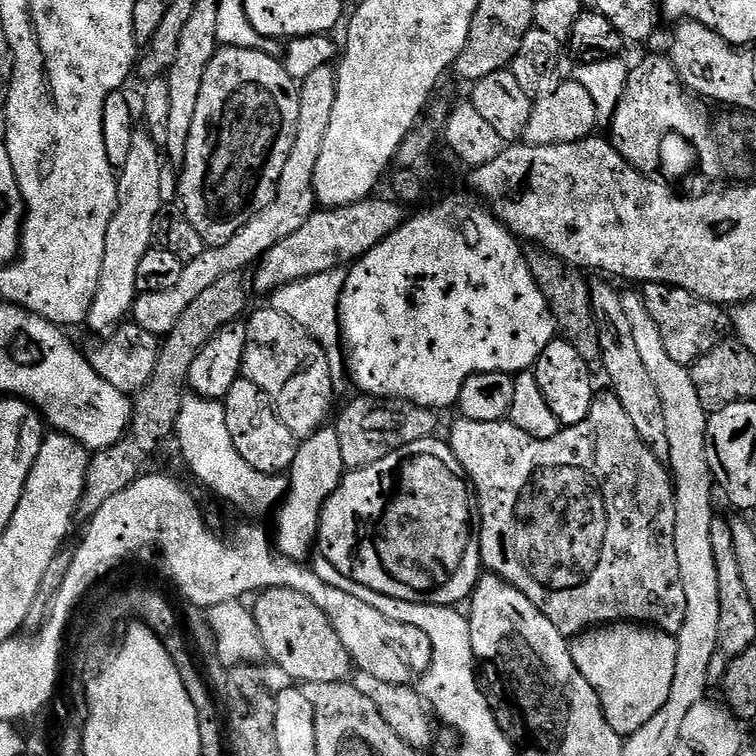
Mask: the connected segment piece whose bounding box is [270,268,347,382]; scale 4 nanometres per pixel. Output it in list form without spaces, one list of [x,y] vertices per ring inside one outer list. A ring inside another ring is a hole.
[[[336,268],[323,274],[312,275],[308,279],[287,284],[286,287],[271,293],[270,306],[280,314],[293,318],[298,326],[302,326],[326,353],[330,363],[331,378],[340,382],[346,376],[346,353],[343,349],[343,336],[340,328],[340,300],[344,293],[347,269]]]

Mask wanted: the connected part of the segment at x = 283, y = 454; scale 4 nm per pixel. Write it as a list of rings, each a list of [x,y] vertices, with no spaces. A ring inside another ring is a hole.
[[[241,378],[234,382],[234,386],[230,386],[222,403],[226,410],[226,427],[230,430],[230,438],[244,461],[250,462],[256,472],[267,476],[287,473],[298,454],[301,441],[290,434],[290,429],[282,422],[282,418],[278,418],[268,395],[258,390],[254,382]]]

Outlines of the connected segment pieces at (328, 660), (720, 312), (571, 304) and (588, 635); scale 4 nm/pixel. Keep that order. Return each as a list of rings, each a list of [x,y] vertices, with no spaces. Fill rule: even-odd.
[[[265,588],[255,600],[256,606],[251,611],[257,622],[264,655],[271,663],[282,666],[293,682],[301,685],[314,682],[342,684],[353,675],[354,665],[346,646],[342,646],[342,638],[338,638],[338,630],[334,630],[330,618],[326,618],[306,594],[285,588]]]
[[[646,284],[643,285],[642,295],[650,318],[654,318],[664,333],[664,345],[674,362],[691,366],[695,360],[702,358],[702,354],[710,354],[710,350],[714,350],[714,346],[718,346],[729,331],[729,313],[719,304],[690,294],[690,290],[674,288],[671,284]]]
[[[525,243],[523,250],[526,266],[530,266],[530,274],[534,274],[534,282],[538,282],[538,290],[542,290],[542,298],[546,298],[559,335],[566,342],[570,342],[570,346],[574,346],[574,350],[578,350],[582,358],[586,358],[586,366],[592,373],[603,373],[602,346],[590,302],[592,289],[589,281],[584,281],[585,273],[537,244]]]
[[[617,622],[590,628],[580,633],[571,641],[572,657],[574,666],[594,686],[598,698],[602,702],[602,710],[606,714],[606,722],[619,736],[627,738],[634,734],[634,730],[642,730],[658,710],[666,702],[670,694],[670,685],[674,683],[674,662],[676,661],[676,638],[675,635],[661,632],[659,628],[645,626],[635,622]]]

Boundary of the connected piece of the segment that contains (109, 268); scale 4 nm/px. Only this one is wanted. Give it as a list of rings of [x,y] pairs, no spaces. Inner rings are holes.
[[[137,130],[134,143],[130,145],[130,155],[126,158],[126,166],[118,170],[118,202],[114,210],[114,218],[110,218],[110,226],[106,229],[106,250],[102,257],[102,278],[98,278],[98,290],[94,302],[89,305],[86,324],[99,334],[107,334],[117,326],[125,323],[126,317],[132,311],[132,303],[137,298],[138,266],[146,250],[154,246],[154,222],[158,218],[162,207],[160,199],[164,196],[164,168],[161,145],[154,142],[154,138],[146,130]]]

